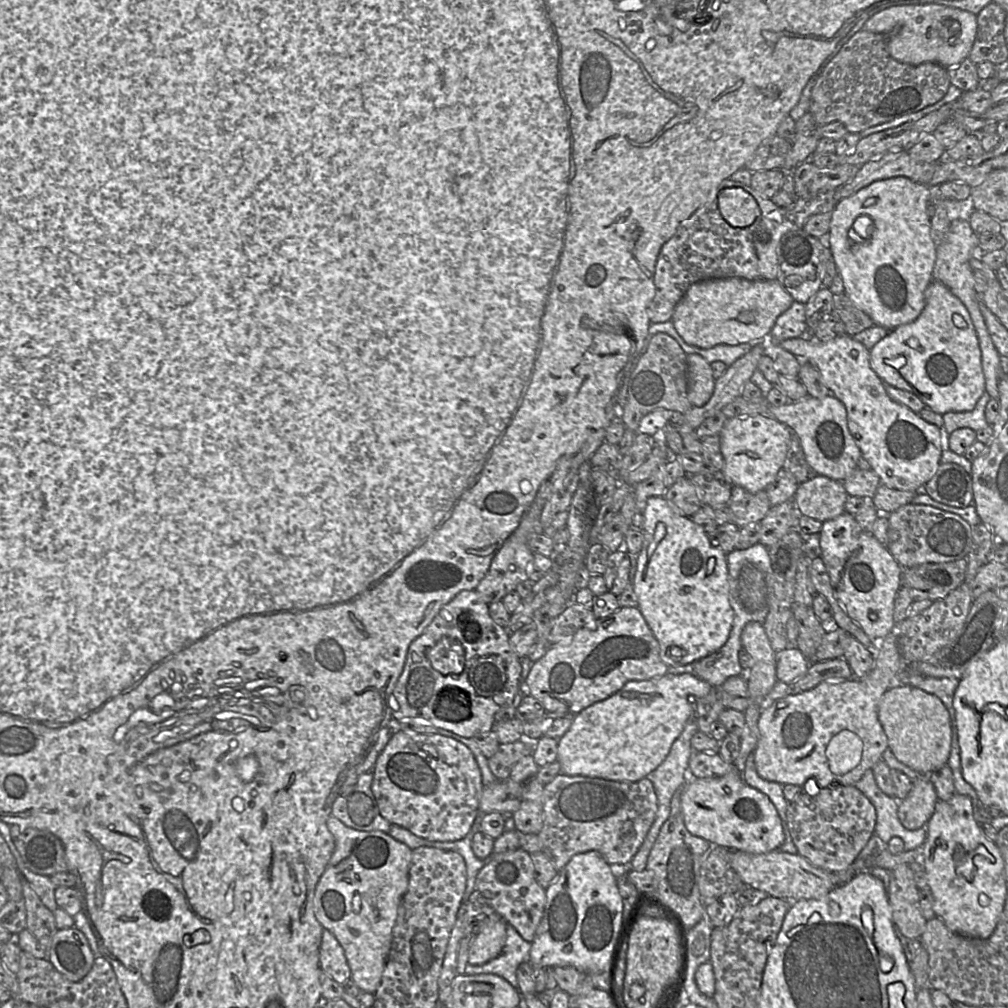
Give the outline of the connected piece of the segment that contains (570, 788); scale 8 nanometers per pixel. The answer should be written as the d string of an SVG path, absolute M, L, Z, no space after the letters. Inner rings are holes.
M559 773L543 789L543 826L537 834L541 851L549 858L556 871L561 871L578 853L598 851L617 872L629 872L630 861L643 843L658 810L658 799L653 783L647 778L636 782L614 781L587 776Z

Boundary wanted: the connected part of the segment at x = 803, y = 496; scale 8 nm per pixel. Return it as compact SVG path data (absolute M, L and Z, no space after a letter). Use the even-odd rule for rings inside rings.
M816 475L799 484L794 500L802 515L825 522L845 512L848 498L842 481Z

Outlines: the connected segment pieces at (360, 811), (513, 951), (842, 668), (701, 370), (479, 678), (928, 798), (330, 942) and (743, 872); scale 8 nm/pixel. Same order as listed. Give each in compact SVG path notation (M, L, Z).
M392 718L387 725L380 731L377 740L371 747L365 759L354 767L347 775L342 784L337 797L332 804L332 816L339 819L348 827L359 831L382 831L388 833L391 827L379 811L378 804L372 792L372 782L376 761L391 739L391 737L401 731L401 721Z
M511 925L506 928L506 942L501 953L482 965L465 967L465 975L495 974L501 976L519 991L516 971L523 962L529 962L532 943L524 940Z
M843 657L812 662L806 674L801 678L791 683L776 681L772 690L766 696L766 701L776 701L789 695L800 694L824 681L841 681L853 677L853 671Z
M698 354L687 355L688 400L692 406L703 406L711 398L715 379L711 365Z
M499 655L479 657L469 670L471 685L483 697L499 694L503 691L506 680L506 665Z
M929 777L913 780L913 787L905 799L899 801L898 819L908 830L926 827L932 817L938 797Z
M325 929L321 935L319 966L322 971L341 985L351 979L351 970L342 946L335 936Z
M780 849L764 854L733 850L731 866L746 886L788 902L819 899L838 886L835 874L812 865L799 854L789 854Z

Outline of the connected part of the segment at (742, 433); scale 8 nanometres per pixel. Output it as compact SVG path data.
M750 415L728 419L719 433L724 458L722 473L726 480L750 493L765 490L784 465L792 434L788 426L772 416Z

